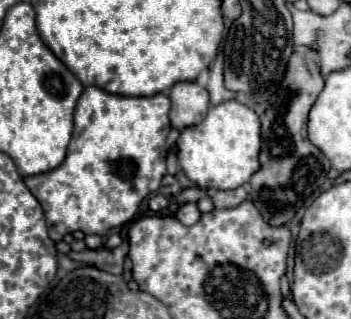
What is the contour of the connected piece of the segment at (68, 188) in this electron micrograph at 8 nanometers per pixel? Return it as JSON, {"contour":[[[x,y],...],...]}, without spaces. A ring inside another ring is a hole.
{"contour":[[[94,85],[84,89],[74,111],[74,133],[64,163],[54,171],[24,179],[44,209],[48,233],[54,241],[62,241],[66,233],[74,231],[104,235],[112,227],[128,223],[138,213],[140,203],[160,187],[162,177],[166,175],[166,137],[170,133],[168,111],[170,99],[164,93],[154,97],[122,97]]]}

